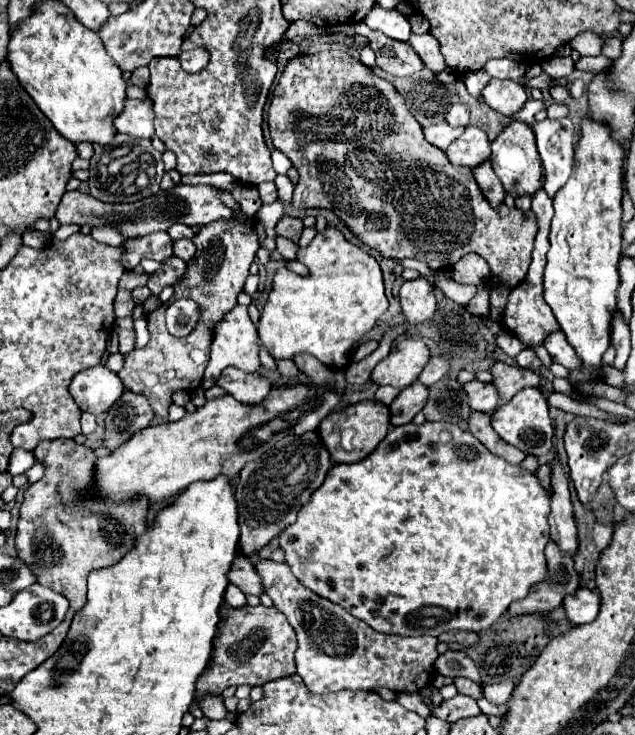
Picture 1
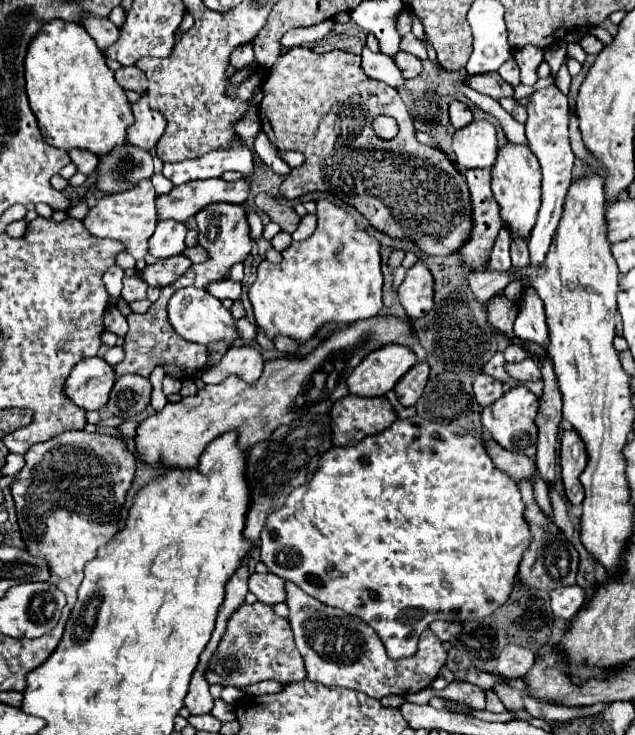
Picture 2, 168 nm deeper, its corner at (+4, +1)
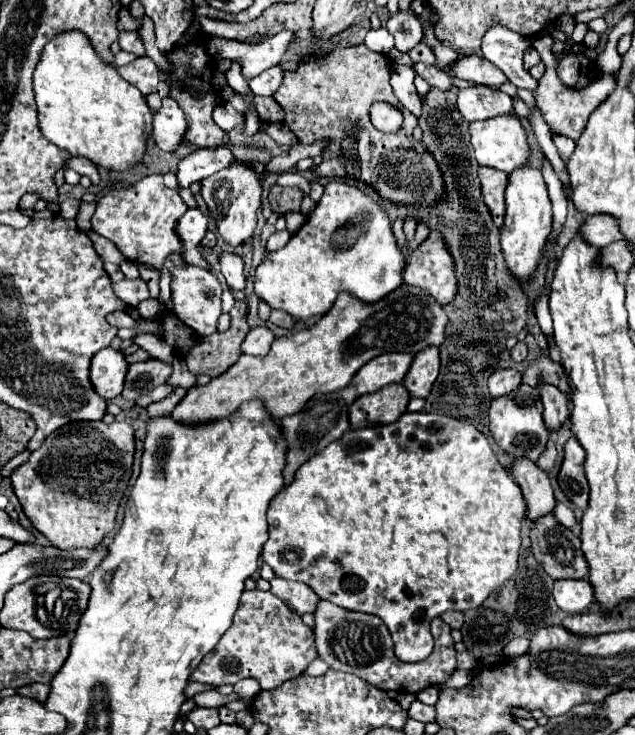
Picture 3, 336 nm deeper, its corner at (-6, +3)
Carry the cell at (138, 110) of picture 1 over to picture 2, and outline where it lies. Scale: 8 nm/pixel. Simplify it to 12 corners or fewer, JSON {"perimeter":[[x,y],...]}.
{"perimeter":[[146,95],[132,103],[134,123],[126,141],[150,151],[166,119],[150,109]]}

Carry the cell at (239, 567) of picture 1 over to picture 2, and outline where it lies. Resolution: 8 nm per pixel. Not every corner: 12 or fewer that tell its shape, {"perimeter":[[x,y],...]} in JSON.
{"perimeter":[[252,573],[248,589],[266,605],[284,601],[284,581]]}

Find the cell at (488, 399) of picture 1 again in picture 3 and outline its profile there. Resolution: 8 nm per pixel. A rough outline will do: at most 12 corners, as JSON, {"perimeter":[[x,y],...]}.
{"perimeter":[[516,369],[492,373],[488,389],[492,397],[518,389],[522,373]]}

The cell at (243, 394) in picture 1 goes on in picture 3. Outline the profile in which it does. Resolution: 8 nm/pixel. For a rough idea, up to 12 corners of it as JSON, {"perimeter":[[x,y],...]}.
{"perimeter":[[252,327],[242,353],[264,357],[274,339],[270,327]]}

